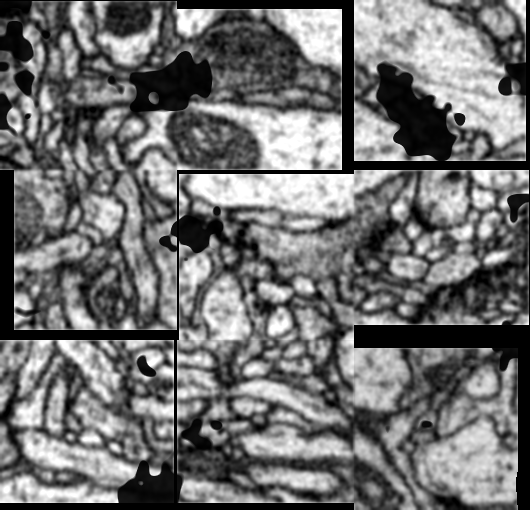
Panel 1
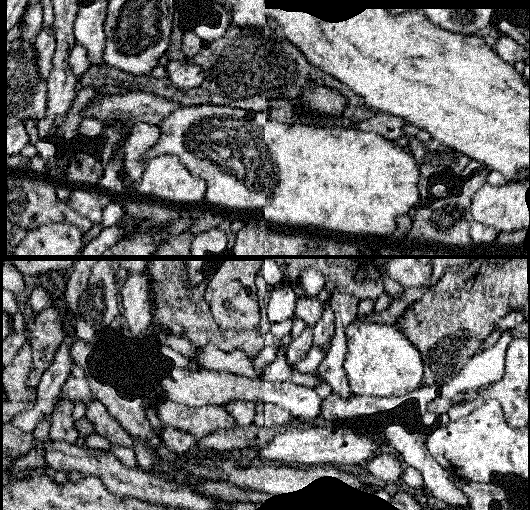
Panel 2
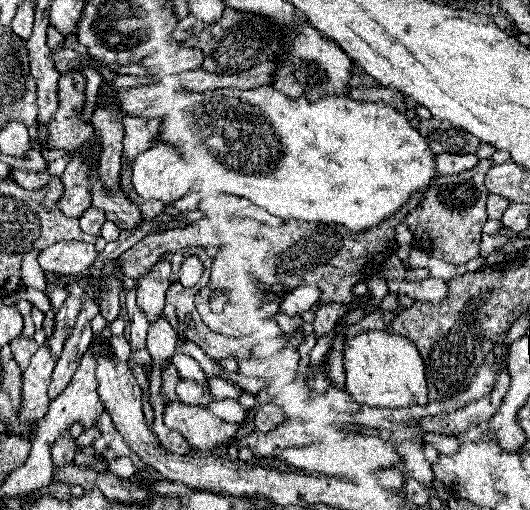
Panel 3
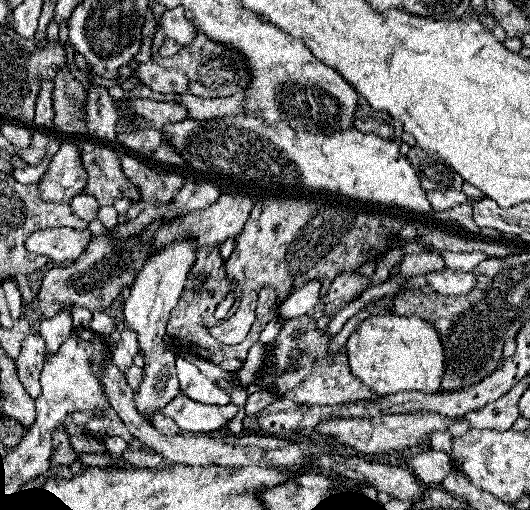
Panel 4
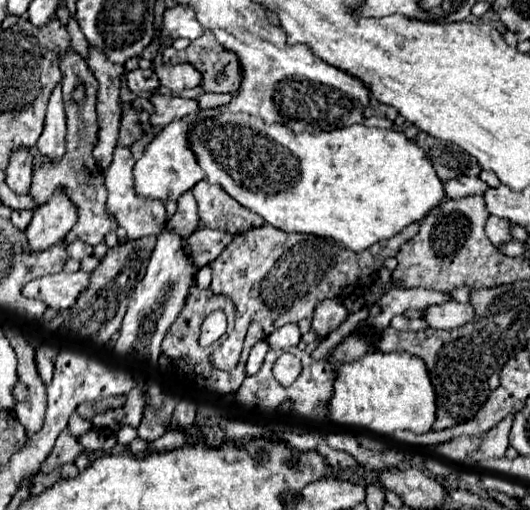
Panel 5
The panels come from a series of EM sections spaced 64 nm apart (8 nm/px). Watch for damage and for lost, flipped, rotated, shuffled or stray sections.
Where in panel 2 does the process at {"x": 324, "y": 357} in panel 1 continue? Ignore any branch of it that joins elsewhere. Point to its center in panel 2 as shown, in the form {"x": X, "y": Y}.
{"x": 324, "y": 330}

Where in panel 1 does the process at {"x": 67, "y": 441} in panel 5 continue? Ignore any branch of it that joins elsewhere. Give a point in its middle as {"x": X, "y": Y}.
{"x": 54, "y": 415}

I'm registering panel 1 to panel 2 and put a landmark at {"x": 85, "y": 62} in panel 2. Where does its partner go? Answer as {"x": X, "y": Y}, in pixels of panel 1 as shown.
{"x": 75, "y": 44}

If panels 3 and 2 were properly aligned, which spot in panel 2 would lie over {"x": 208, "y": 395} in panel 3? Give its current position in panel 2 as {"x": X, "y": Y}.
{"x": 213, "y": 391}

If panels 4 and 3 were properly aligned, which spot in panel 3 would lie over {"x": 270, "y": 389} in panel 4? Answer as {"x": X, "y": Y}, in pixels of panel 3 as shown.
{"x": 275, "y": 404}

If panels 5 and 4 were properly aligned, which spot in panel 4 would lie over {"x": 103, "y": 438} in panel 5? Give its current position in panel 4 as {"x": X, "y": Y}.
{"x": 94, "y": 446}

